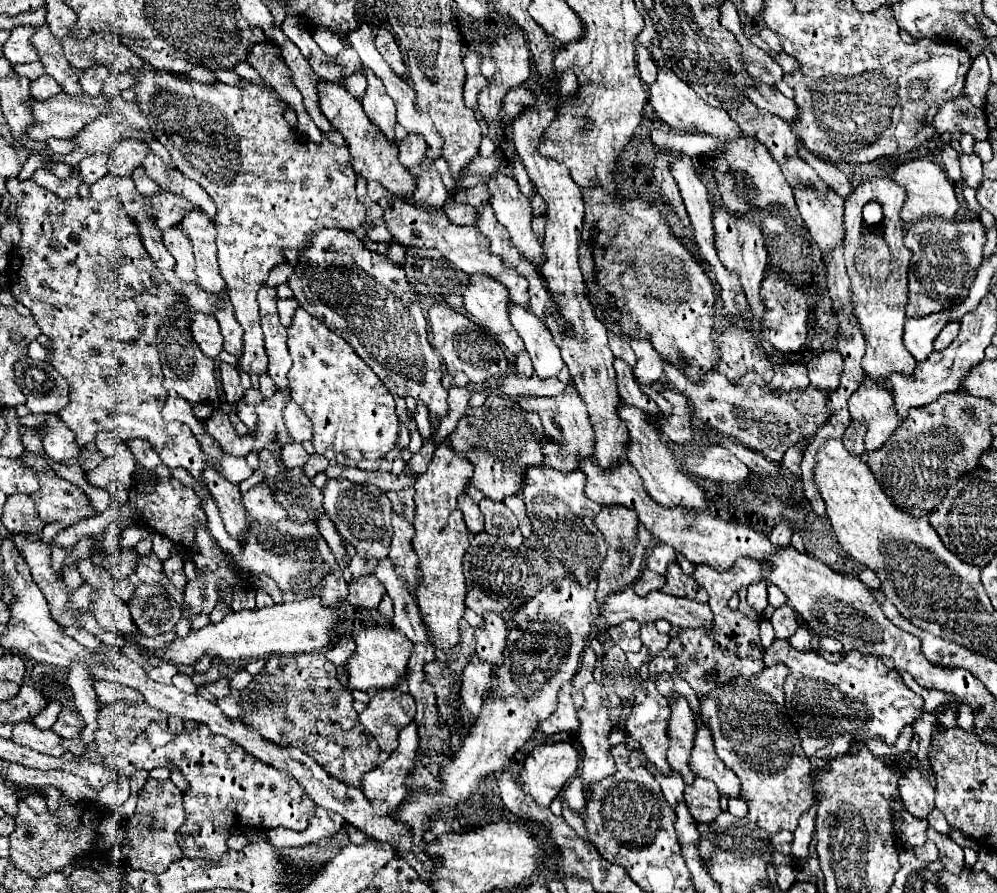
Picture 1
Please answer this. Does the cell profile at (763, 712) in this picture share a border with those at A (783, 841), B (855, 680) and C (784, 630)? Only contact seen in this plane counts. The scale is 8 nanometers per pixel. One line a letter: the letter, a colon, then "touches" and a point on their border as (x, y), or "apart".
A: touches (780, 831)
B: touches (786, 707)
C: apart

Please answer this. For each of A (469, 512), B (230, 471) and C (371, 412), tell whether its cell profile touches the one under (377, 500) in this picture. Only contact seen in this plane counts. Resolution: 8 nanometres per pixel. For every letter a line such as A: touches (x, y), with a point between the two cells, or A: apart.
A: apart
B: apart
C: apart

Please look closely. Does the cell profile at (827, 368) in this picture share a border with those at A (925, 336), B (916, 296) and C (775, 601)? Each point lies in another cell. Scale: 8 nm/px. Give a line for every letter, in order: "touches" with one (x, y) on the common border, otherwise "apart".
A: apart
B: apart
C: apart

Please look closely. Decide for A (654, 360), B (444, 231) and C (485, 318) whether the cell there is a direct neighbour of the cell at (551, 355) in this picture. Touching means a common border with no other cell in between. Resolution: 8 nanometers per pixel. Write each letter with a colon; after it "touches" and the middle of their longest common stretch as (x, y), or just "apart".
A: apart
B: touches (519, 304)
C: touches (514, 327)

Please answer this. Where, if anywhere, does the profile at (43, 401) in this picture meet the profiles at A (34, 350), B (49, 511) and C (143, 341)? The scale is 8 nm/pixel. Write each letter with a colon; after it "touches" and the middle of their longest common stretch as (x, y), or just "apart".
A: touches (37, 360)
B: apart
C: touches (66, 382)

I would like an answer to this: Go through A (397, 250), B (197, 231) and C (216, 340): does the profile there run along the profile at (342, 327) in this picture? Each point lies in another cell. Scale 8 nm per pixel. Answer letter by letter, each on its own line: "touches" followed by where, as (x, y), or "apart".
A: touches (393, 260)
B: apart
C: apart

